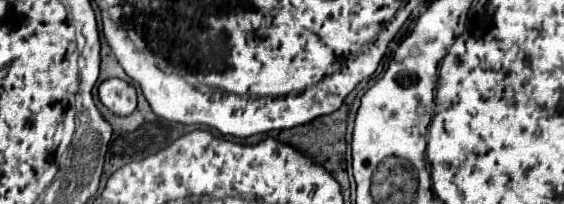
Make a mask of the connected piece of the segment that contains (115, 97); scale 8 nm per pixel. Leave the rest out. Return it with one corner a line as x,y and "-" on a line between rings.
106,79
98,87
98,97
116,115
130,115
136,107
136,91
122,79

